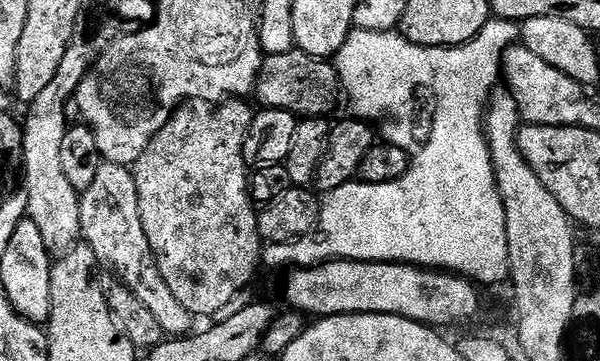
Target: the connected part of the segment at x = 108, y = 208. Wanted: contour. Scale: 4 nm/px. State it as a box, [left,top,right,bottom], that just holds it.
[81,163,194,335]

